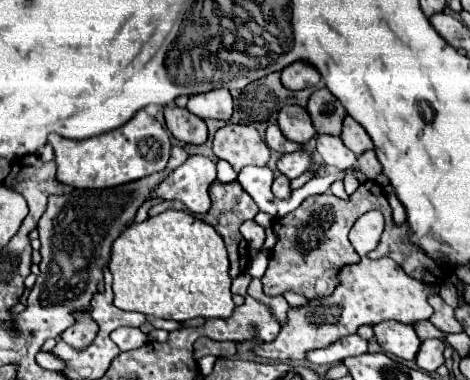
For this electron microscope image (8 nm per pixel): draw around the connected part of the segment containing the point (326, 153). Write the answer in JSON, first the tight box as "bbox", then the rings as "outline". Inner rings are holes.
{"bbox":[318,136,356,170],"outline":[[[318,136],[318,154],[322,156],[324,164],[334,166],[338,170],[348,170],[356,166],[356,154],[344,146],[338,136]]]}

